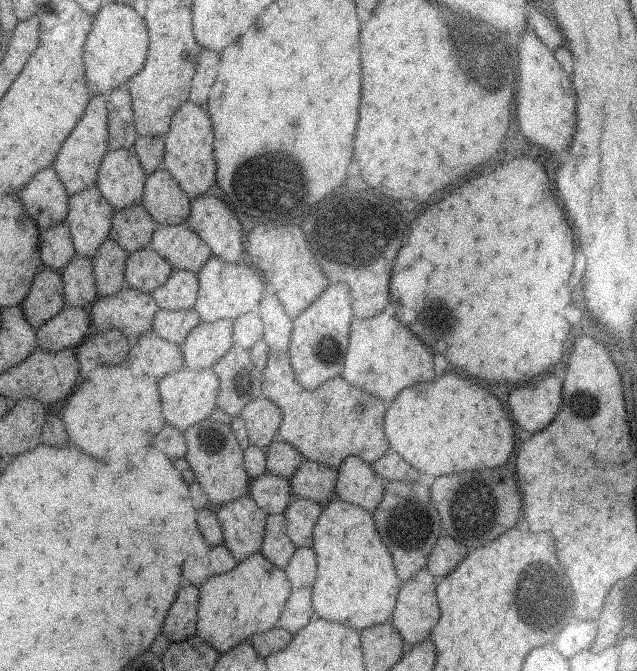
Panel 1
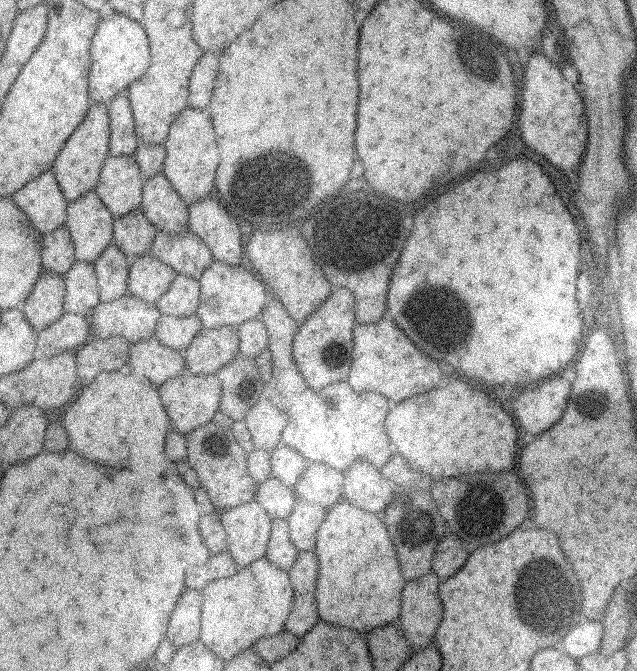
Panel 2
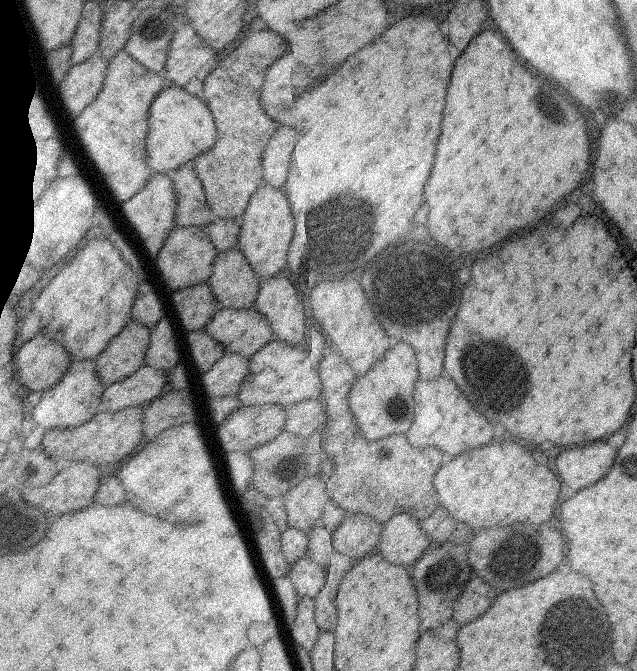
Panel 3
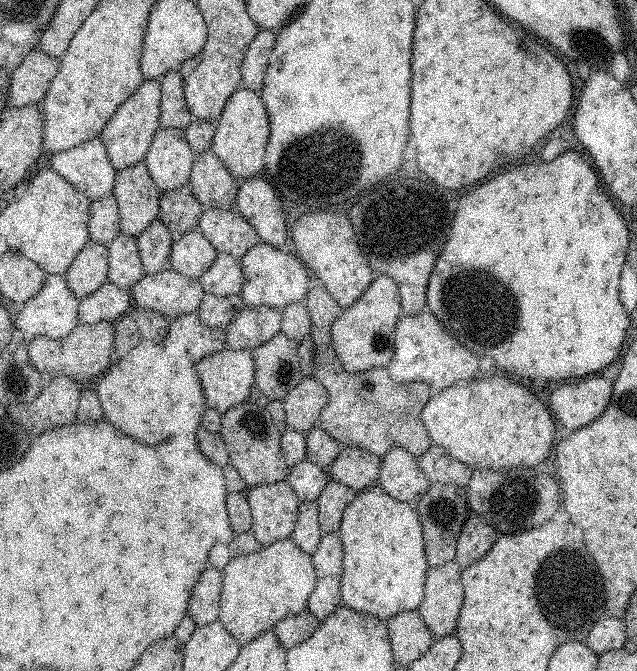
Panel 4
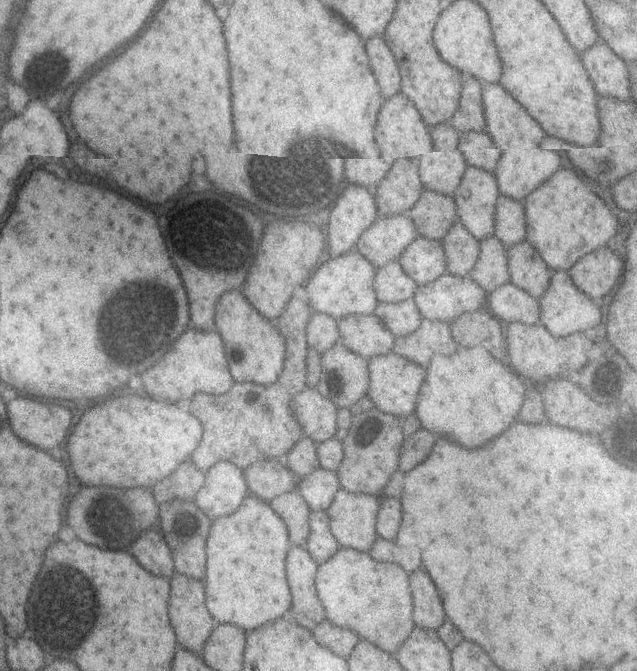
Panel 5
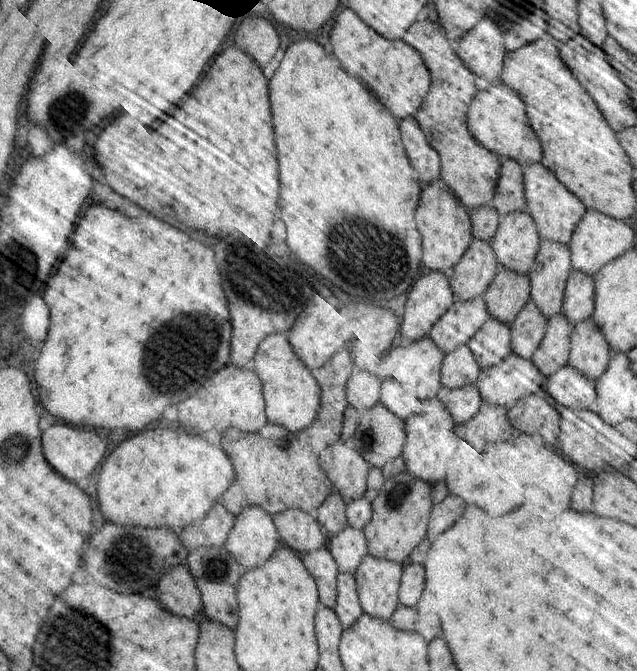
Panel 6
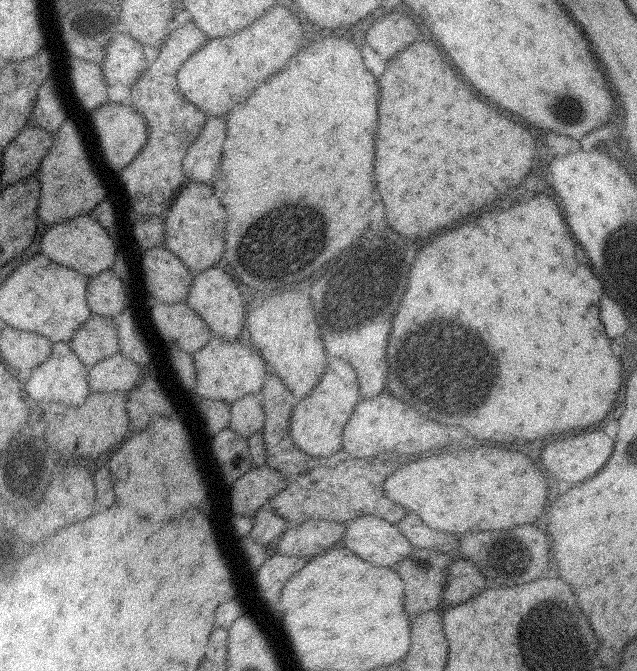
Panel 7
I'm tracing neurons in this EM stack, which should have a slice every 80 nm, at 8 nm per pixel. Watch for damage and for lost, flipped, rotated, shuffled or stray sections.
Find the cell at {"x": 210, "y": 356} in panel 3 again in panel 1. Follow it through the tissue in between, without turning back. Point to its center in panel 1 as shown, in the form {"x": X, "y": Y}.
{"x": 146, "y": 270}

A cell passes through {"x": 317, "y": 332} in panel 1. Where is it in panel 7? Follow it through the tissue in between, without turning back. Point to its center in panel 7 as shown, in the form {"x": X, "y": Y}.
{"x": 317, "y": 422}

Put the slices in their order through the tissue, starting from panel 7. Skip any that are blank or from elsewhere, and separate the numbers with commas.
7, 6, 5, 4, 3, 2, 1

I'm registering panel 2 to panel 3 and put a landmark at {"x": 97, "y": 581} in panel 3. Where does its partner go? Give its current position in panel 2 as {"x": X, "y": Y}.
{"x": 49, "y": 537}

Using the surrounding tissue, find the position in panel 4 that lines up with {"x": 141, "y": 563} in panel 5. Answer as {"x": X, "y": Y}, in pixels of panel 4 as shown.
{"x": 488, "y": 548}

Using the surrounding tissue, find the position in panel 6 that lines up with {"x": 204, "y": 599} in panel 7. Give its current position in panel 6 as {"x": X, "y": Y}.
{"x": 453, "y": 606}

